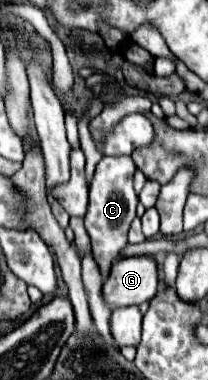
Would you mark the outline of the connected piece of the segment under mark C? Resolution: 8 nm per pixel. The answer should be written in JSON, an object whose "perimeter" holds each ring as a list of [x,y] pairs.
{"perimeter":[[[105,156],[95,168],[95,176],[89,186],[89,210],[85,216],[85,228],[91,238],[93,258],[99,266],[103,280],[107,280],[111,264],[121,256],[127,246],[127,232],[135,218],[135,208],[139,198],[133,190],[133,172],[135,164],[131,156]]]}

